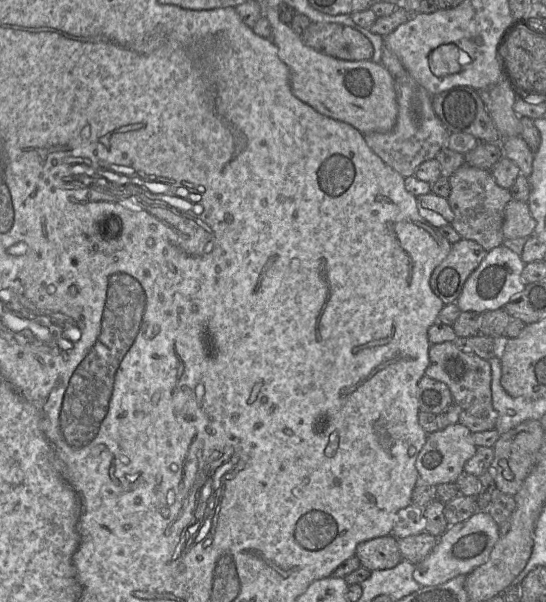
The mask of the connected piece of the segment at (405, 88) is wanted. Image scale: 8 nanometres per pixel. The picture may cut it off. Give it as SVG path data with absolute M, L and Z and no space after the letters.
M404 67L403 72L394 77L394 82L398 104L395 126L388 132L369 132L363 135L371 151L405 179L413 176L421 163L434 159L437 152L444 147L448 134L452 132L448 132L435 115L431 95Z

